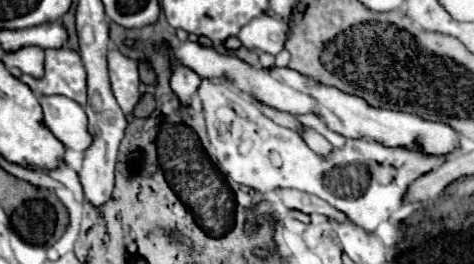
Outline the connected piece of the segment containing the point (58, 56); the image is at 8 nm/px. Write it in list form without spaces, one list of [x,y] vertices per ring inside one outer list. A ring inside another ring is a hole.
[[[66,45],[60,49],[48,49],[44,69],[46,69],[44,79],[24,77],[24,83],[32,91],[44,95],[66,95],[80,103],[82,107],[86,105],[87,74],[84,63],[76,51],[72,51]]]

